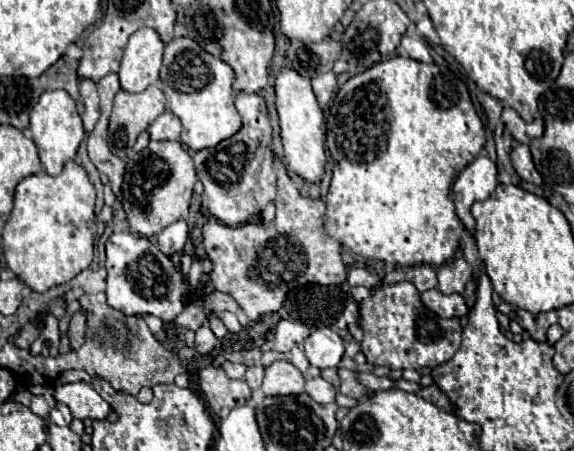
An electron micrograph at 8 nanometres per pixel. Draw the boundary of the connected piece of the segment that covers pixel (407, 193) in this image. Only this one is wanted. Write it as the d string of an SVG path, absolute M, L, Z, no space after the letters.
M391 57L391 59L379 61L371 69L351 77L337 91L337 97L335 97L331 109L333 109L331 117L327 119L327 149L329 149L331 159L333 159L333 177L331 177L331 185L329 185L329 191L327 191L327 197L325 197L325 205L327 205L325 215L323 215L325 233L357 255L377 259L377 261L385 261L385 263L391 263L391 265L401 265L401 267L413 267L413 265L421 265L421 263L443 265L445 261L453 259L455 251L459 249L463 223L455 215L453 199L449 199L451 185L453 185L453 179L463 171L465 163L471 163L485 145L483 123L481 123L473 103L471 103L471 97L469 97L465 83L457 77L453 81L445 79L437 65L421 63L421 61L415 61L415 59L409 59L409 57Z

